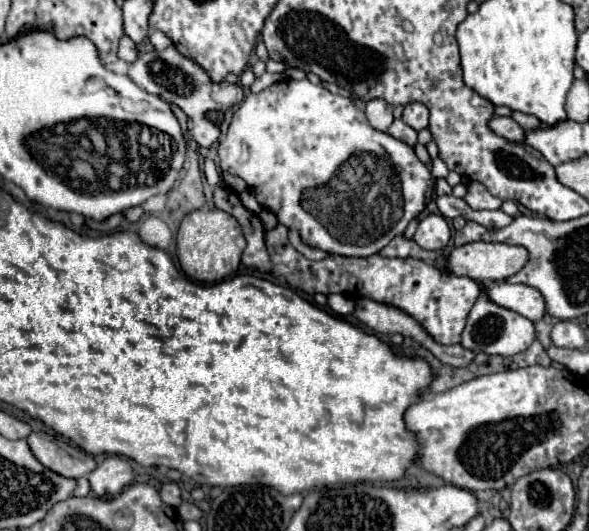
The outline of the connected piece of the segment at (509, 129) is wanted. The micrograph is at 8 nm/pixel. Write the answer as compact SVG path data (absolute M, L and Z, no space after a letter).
M493 117L493 119L489 121L489 127L491 127L497 135L501 135L501 137L505 137L505 139L509 139L509 141L521 143L521 141L525 139L525 129L523 129L513 117Z

